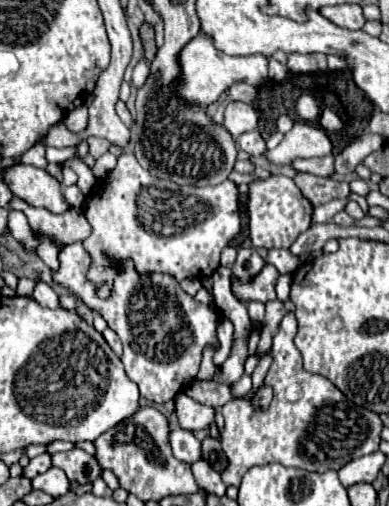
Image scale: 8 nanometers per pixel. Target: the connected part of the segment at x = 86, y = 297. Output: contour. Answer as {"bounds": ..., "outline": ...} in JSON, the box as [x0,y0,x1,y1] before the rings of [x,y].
{"bounds":[54,243,218,403],"outline":[[[82,243],[62,247],[60,271],[54,273],[54,281],[68,287],[92,311],[100,313],[108,327],[120,337],[124,345],[124,353],[120,357],[124,371],[140,387],[140,395],[154,403],[172,401],[178,391],[186,389],[196,379],[202,361],[202,349],[208,343],[218,347],[218,311],[186,295],[174,277],[164,273],[138,275],[130,263],[126,263],[124,271],[114,279],[114,293],[110,299],[98,299],[96,287],[86,281],[88,265],[90,255],[84,251]]]}

